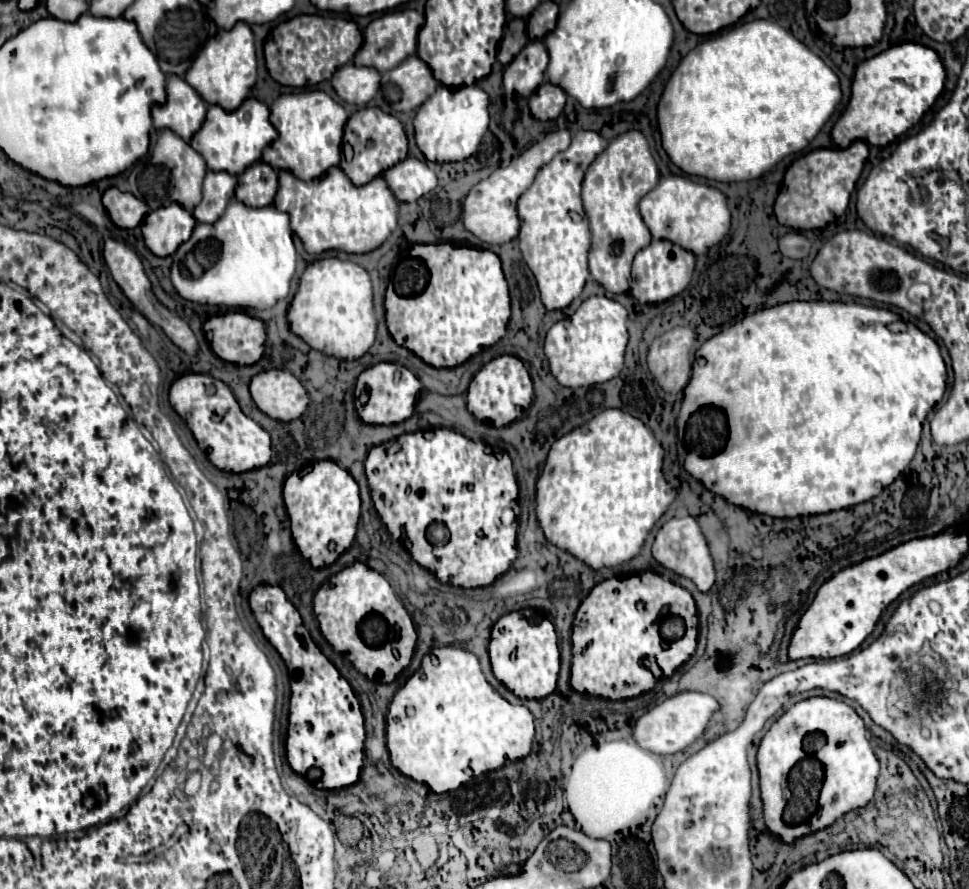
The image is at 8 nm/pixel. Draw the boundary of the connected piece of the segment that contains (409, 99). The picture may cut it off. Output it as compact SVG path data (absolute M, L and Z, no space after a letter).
M418 55L406 57L396 69L388 71L388 79L400 89L400 101L392 103L392 109L404 113L420 107L438 87L430 67Z

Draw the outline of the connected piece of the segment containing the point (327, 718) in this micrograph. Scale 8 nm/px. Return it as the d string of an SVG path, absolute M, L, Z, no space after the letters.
M258 585L250 593L252 613L264 637L282 655L290 677L290 727L286 737L286 757L290 767L318 789L342 789L358 781L364 763L364 715L362 707L334 663L318 649L302 623L296 607L276 585Z

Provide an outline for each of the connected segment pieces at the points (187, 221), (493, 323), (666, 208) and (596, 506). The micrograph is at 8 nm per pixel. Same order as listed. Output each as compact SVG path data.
M168 205L146 215L146 221L142 221L142 235L146 247L154 255L166 257L192 235L194 225L196 221L190 211L182 209L182 205Z
M416 243L410 247L408 255L398 263L398 267L394 269L394 295L386 295L386 323L388 323L388 331L394 337L394 341L406 349L410 349L412 353L416 353L424 363L432 365L432 367L456 367L462 365L464 361L468 361L470 357L474 357L480 349L494 345L504 333L506 333L506 325L510 319L510 295L508 295L508 283L504 279L502 273L502 261L496 253L488 251L488 249L472 249L472 247L452 247L448 243Z
M662 177L660 183L642 197L640 213L648 225L652 239L668 239L690 253L700 255L714 247L730 229L730 211L726 207L726 197L708 185L692 183L684 177Z
M606 409L602 413L598 413L592 421L588 421L586 425L570 431L568 435L560 437L552 447L550 447L550 453L548 453L548 459L544 463L544 469L542 469L542 475L538 477L538 487L536 487L536 513L538 513L538 523L546 535L546 539L550 543L554 543L556 547L572 553L574 557L582 559L588 567L592 569L602 569L602 567L614 567L614 565L622 565L624 561L630 561L632 557L638 555L638 551L642 549L650 529L654 527L654 523L664 515L664 511L668 509L668 505L674 501L676 497L676 491L672 489L672 485L664 479L662 475L662 459L664 459L664 451L662 451L662 445L656 441L654 433L636 417L620 411L620 409Z

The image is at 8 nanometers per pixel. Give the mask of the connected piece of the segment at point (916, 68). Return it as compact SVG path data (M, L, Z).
M914 41L898 43L858 63L852 79L852 97L846 111L832 127L832 141L838 147L848 147L852 141L866 141L876 147L890 145L922 121L944 91L946 75L940 55L932 47Z

